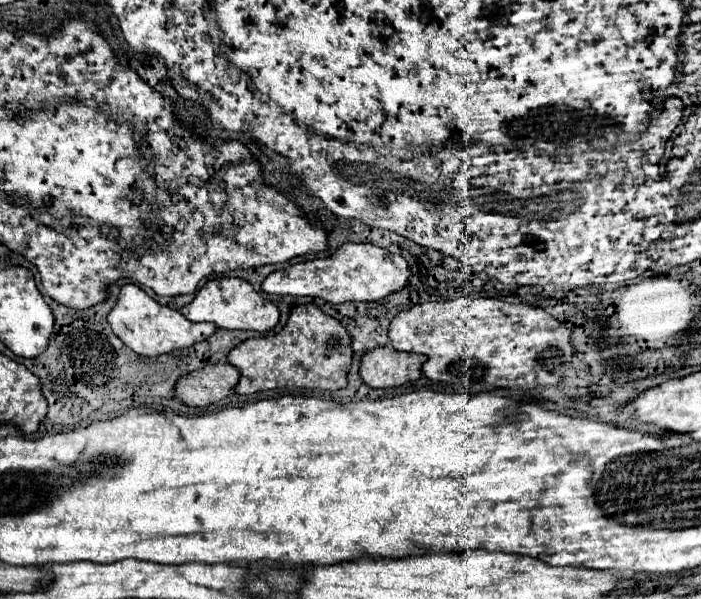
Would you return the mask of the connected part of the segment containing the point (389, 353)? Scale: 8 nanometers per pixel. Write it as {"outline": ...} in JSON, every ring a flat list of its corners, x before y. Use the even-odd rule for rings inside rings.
{"outline":[[392,345,366,351,360,361,360,377,370,387,400,387,422,375,424,355,402,353]]}

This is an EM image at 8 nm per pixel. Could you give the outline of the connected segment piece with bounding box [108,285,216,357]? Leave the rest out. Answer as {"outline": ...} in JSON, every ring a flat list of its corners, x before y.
{"outline":[[124,285,122,287,120,297,118,297,114,309,108,315,108,323,110,323,112,331,134,353,138,353,142,357,158,357,158,355,170,353,174,349,192,347,194,343,200,343,200,341,208,339,216,331,214,323,192,323,180,311,156,303,138,285]]}

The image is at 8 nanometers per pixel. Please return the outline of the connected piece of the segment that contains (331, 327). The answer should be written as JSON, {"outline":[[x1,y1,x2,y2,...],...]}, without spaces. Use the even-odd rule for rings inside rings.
{"outline":[[300,305,292,311,286,327,282,329,280,335,272,337,256,337,256,339,246,339,238,347,234,347,228,353,228,363,234,365,240,371,240,381,234,387,238,395,248,395,248,393,258,393,266,389,276,389,276,387,304,387,304,389,326,389,326,391,338,391,348,385,348,369,352,363,352,349,350,349,350,335,346,329,326,313,322,313,316,305]]}

